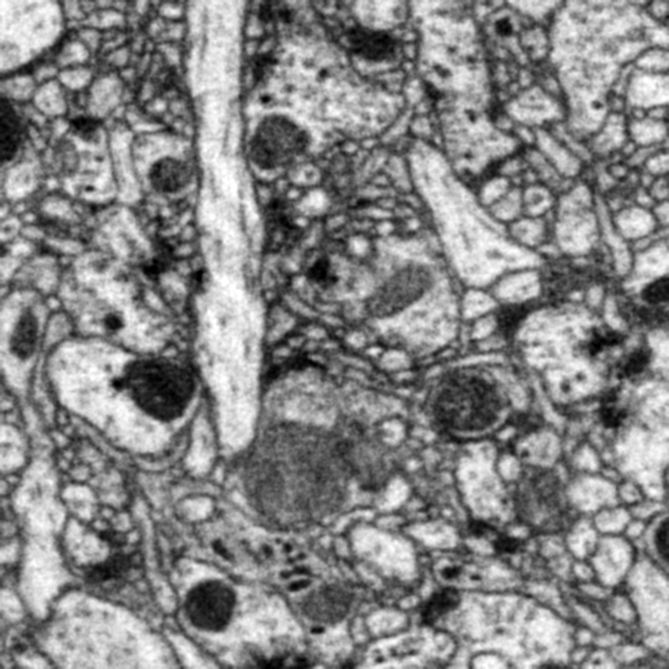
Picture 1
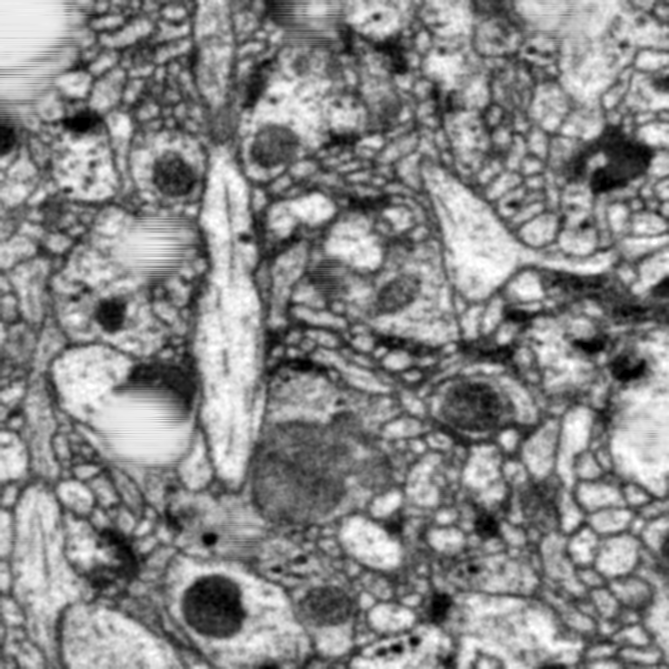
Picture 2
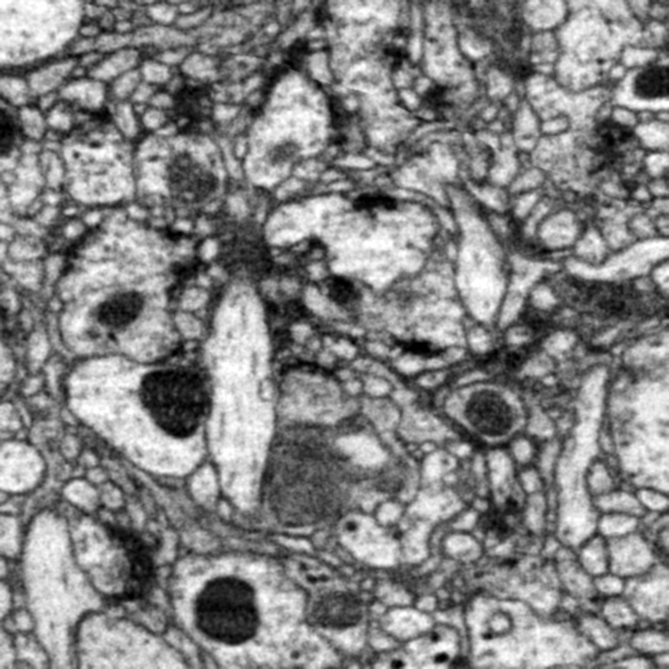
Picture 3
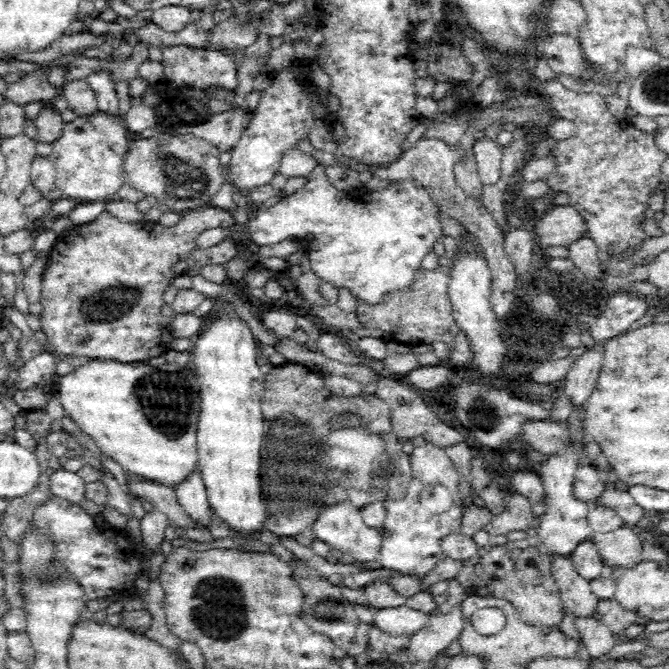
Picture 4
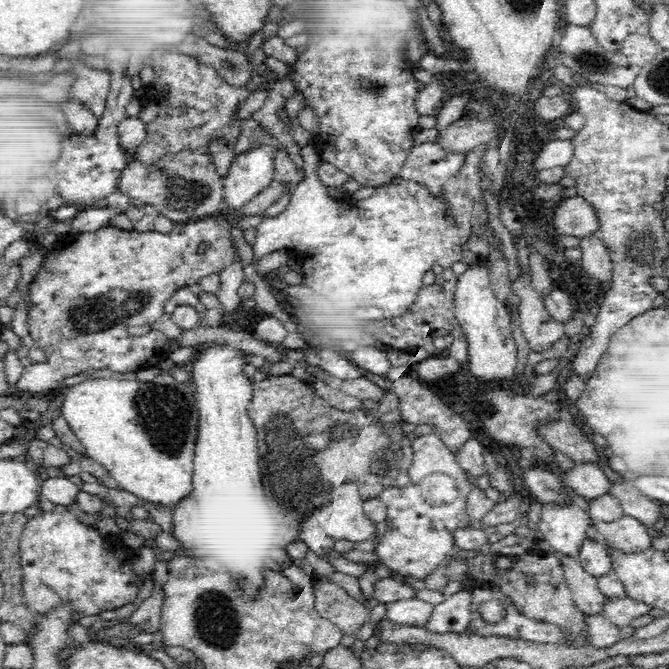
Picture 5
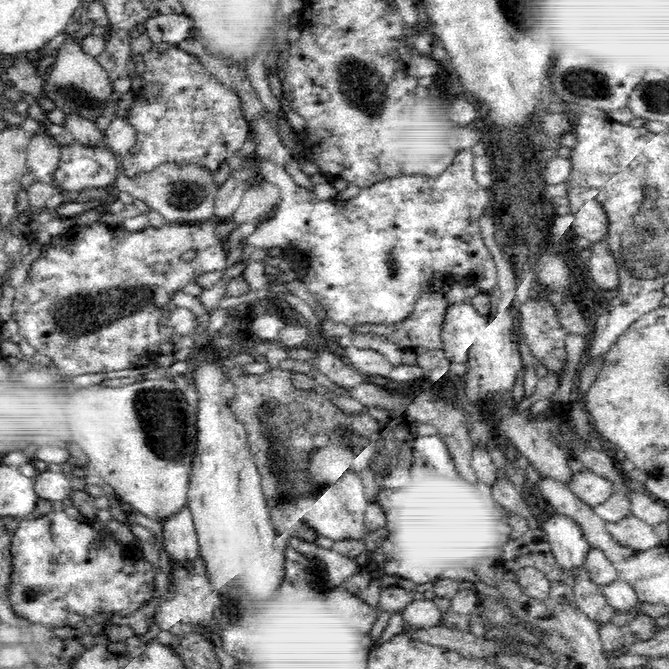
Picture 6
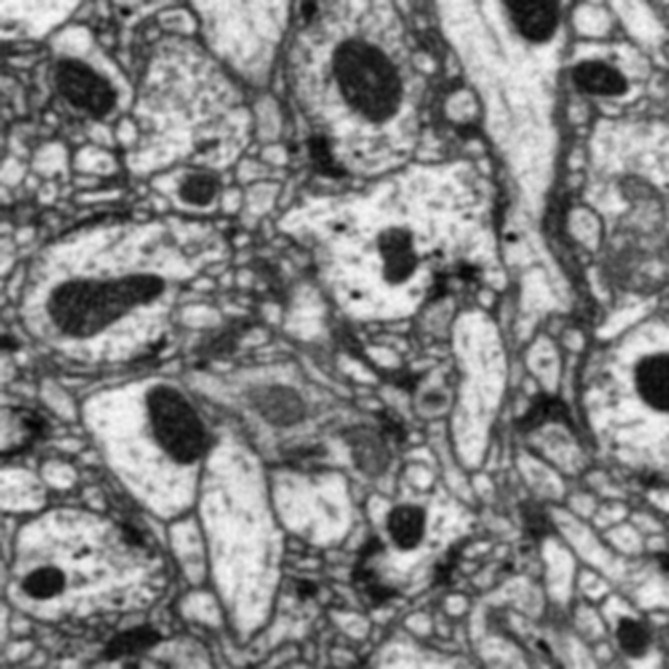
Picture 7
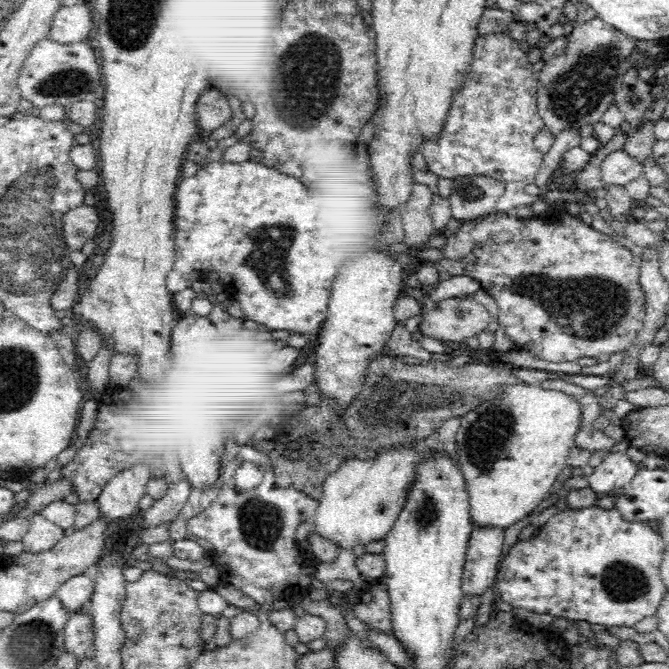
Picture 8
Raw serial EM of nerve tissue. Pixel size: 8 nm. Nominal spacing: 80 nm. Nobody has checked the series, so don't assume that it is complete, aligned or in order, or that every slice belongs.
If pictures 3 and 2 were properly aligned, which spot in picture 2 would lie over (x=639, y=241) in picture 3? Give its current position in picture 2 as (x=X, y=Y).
(x=629, y=238)

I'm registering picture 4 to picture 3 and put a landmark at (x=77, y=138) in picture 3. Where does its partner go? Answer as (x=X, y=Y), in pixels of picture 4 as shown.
(x=67, y=135)

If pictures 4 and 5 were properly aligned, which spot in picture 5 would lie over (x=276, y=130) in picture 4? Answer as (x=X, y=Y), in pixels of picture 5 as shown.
(x=272, y=140)

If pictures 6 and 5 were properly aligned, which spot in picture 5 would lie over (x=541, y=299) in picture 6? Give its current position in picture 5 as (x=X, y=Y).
(x=536, y=298)

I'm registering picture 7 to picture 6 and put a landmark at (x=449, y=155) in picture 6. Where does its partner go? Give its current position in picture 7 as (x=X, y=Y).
(x=458, y=146)

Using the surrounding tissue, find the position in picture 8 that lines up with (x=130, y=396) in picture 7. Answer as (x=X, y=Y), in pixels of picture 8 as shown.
(x=538, y=396)

